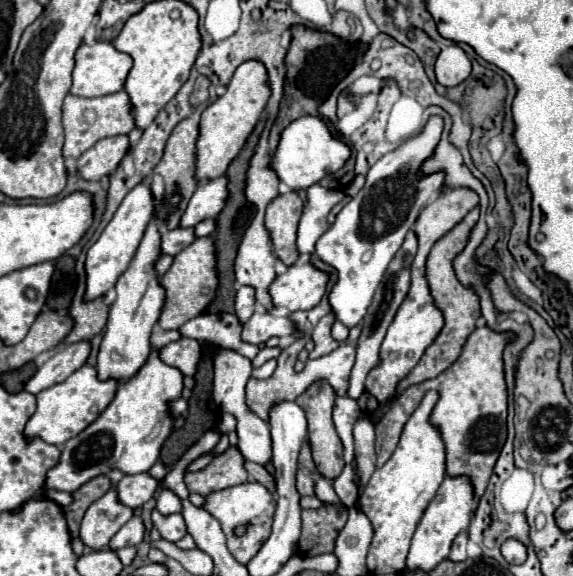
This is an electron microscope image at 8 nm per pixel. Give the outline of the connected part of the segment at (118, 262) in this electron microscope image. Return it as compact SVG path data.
M140 182L138 186L134 186L128 192L128 196L122 200L122 204L116 210L110 224L104 228L98 242L88 250L88 256L86 256L86 274L88 274L86 300L94 300L98 296L104 296L110 288L114 288L118 276L128 268L128 264L130 264L130 260L132 260L132 256L144 236L146 226L148 226L150 218L154 216L154 210L156 210L154 196L152 196L152 190L146 182Z

